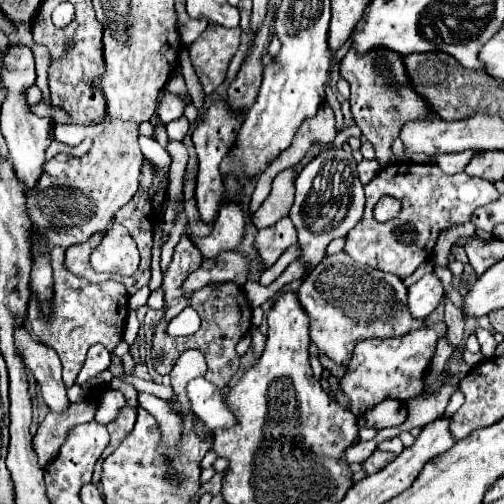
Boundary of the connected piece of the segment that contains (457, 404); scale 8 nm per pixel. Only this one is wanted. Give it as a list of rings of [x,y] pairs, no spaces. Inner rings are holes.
[[[456,391],[450,398],[448,406],[444,412],[444,416],[452,417],[454,413],[463,405],[465,399],[461,391]]]

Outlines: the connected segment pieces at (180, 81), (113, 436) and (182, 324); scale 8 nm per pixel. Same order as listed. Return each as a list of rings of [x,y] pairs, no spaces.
[[[176,71],[176,73],[172,75],[170,83],[166,85],[166,91],[170,91],[172,95],[180,95],[180,97],[186,101],[186,105],[192,103],[192,97],[190,97],[190,93],[188,93],[188,89],[186,89],[186,83],[184,83],[184,77],[182,77],[180,71]]]
[[[126,405],[126,407],[120,409],[120,415],[118,415],[112,423],[106,425],[106,429],[108,429],[108,433],[110,433],[110,443],[108,443],[108,447],[104,449],[104,453],[102,453],[95,465],[94,485],[100,485],[102,463],[104,459],[106,459],[108,455],[112,455],[112,451],[124,441],[124,437],[134,429],[134,423],[136,423],[136,407]]]
[[[186,307],[168,325],[168,333],[174,335],[174,337],[178,337],[178,335],[194,335],[198,329],[200,329],[200,317],[198,317],[198,313],[192,313],[192,307]]]

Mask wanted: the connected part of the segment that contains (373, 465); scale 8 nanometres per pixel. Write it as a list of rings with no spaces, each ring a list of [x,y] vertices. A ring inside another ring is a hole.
[[[374,451],[364,463],[362,463],[362,467],[364,467],[364,471],[370,475],[370,473],[376,473],[376,471],[380,471],[382,467],[386,467],[386,463],[391,462],[395,459],[395,455],[386,451]]]

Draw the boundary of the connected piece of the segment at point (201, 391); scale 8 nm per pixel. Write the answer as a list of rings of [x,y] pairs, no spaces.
[[[204,377],[192,379],[192,383],[188,383],[186,387],[186,395],[190,399],[190,409],[212,431],[220,427],[232,427],[236,423],[234,415],[228,411],[222,391],[208,383]]]

